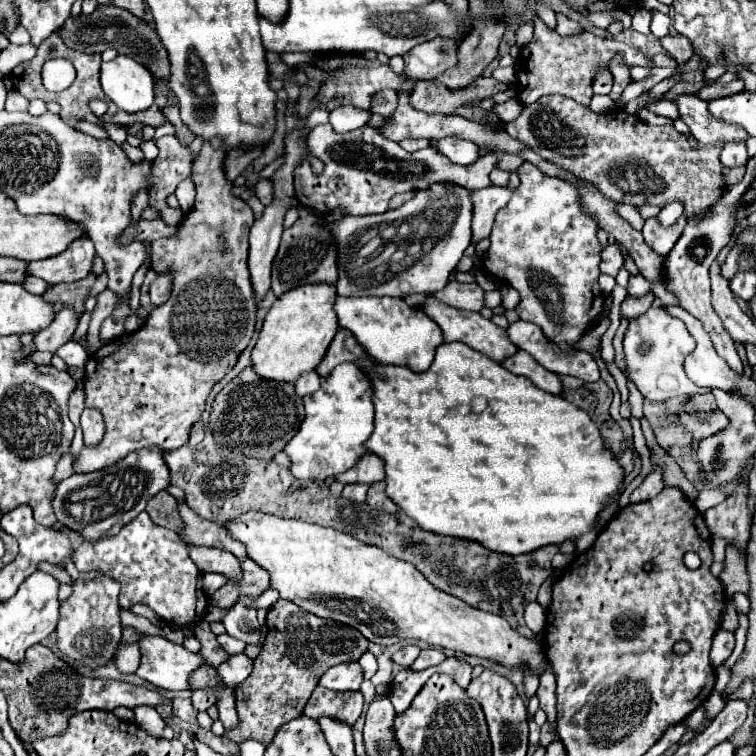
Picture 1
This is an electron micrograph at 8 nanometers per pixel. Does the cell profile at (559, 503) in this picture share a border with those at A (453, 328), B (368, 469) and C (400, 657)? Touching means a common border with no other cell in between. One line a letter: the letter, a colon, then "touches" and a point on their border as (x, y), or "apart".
A: touches (475, 350)
B: touches (382, 459)
C: apart

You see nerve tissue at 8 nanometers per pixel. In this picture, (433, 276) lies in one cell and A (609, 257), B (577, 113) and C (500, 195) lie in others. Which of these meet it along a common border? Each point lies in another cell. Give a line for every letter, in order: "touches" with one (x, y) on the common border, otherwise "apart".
A: apart
B: apart
C: touches (472, 218)

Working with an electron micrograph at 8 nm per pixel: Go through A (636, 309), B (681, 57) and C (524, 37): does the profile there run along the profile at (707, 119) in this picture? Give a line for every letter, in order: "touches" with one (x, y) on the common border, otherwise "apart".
A: apart
B: apart
C: apart

